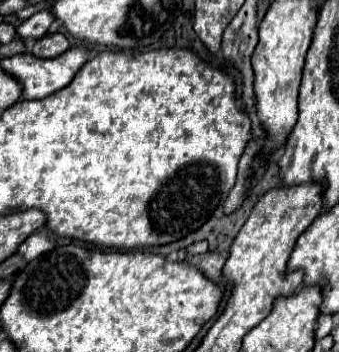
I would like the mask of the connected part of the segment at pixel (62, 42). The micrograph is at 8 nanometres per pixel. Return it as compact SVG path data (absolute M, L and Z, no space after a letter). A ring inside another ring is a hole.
M49 33L47 37L35 41L31 53L39 59L53 59L59 57L61 53L65 53L69 49L69 41L63 33Z

